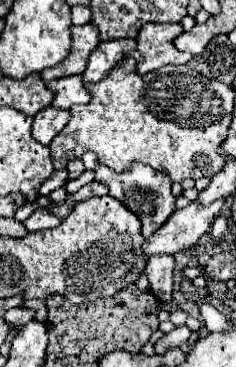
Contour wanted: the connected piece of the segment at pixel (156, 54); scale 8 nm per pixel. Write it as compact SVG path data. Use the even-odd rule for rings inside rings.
M147 23L147 27L137 35L137 49L133 51L133 57L137 59L137 73L145 75L163 65L185 65L187 61L191 61L191 53L181 53L173 45L173 39L181 33L183 27L179 23Z

